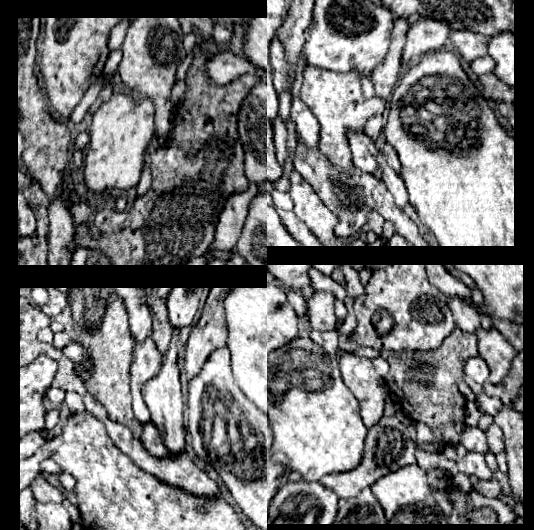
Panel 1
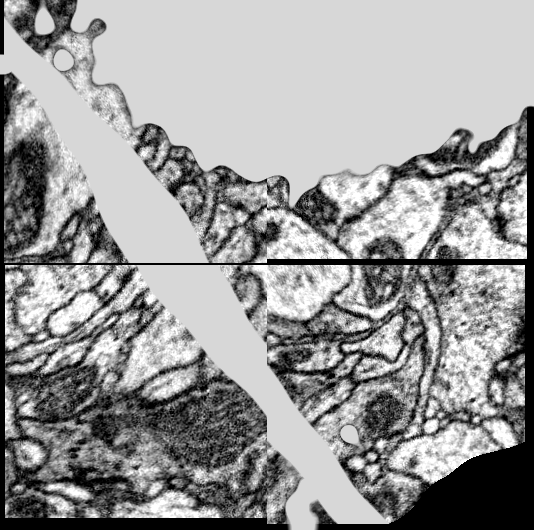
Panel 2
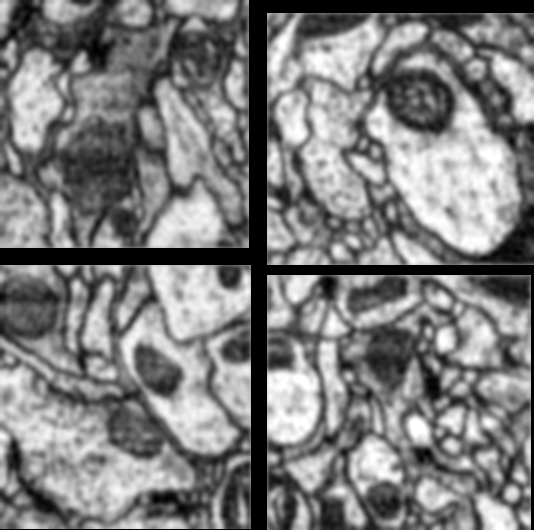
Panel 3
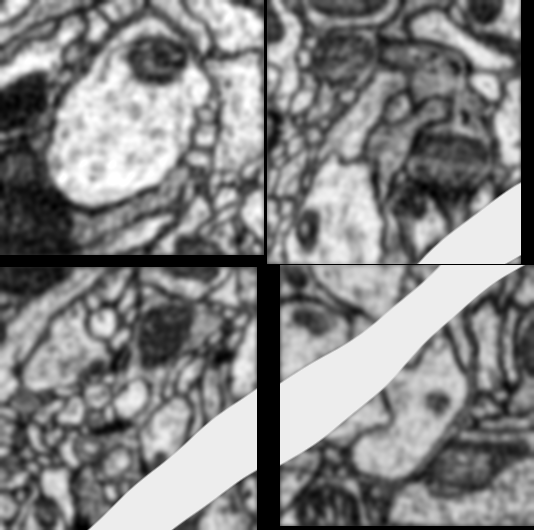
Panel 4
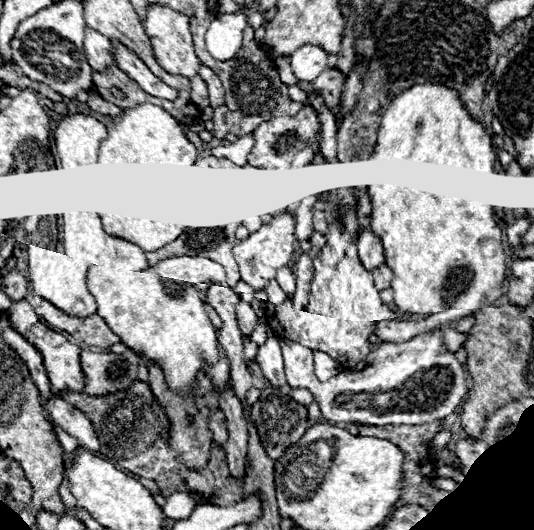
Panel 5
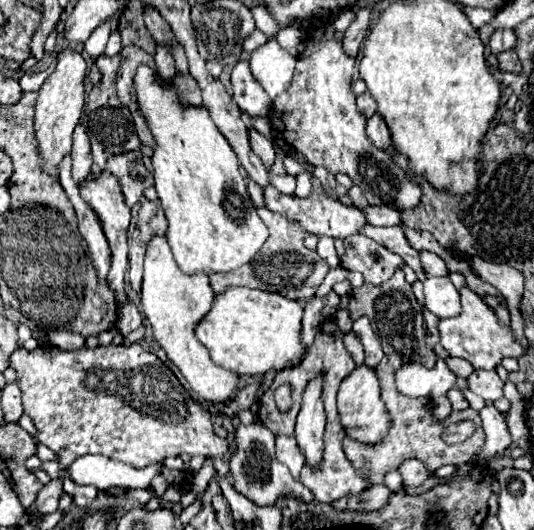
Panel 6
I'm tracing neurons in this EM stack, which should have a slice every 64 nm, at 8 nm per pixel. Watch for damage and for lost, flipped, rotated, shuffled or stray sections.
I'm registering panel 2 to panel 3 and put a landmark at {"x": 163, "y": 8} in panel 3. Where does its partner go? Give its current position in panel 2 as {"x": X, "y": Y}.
{"x": 21, "y": 440}

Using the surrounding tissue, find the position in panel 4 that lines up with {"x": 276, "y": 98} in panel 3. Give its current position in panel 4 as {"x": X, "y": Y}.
{"x": 286, "y": 70}

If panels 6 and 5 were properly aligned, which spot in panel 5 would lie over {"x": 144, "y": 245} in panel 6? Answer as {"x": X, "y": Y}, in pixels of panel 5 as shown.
{"x": 74, "y": 324}

